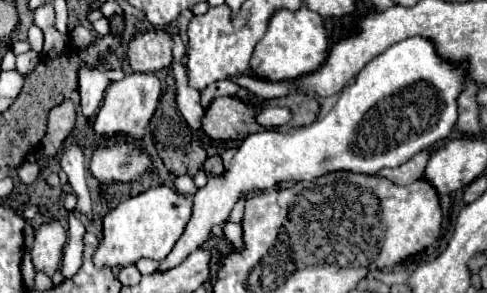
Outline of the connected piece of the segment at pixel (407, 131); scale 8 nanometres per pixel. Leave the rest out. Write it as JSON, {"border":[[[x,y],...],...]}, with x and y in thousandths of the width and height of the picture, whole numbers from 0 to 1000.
{"border":[[[862,123],[834,130],[760,205],[727,280],[698,314],[690,362],[661,410],[583,457],[567,444],[513,457],[476,539],[460,608],[431,601],[427,628],[398,662],[394,744],[357,853],[329,901],[329,922],[370,901],[423,826],[435,771],[460,765],[489,676],[505,655],[546,648],[587,614],[645,614],[694,580],[772,594],[784,573],[821,567],[854,519],[920,471],[940,403],[936,334],[953,259],[957,239],[912,212],[883,137]]]}

